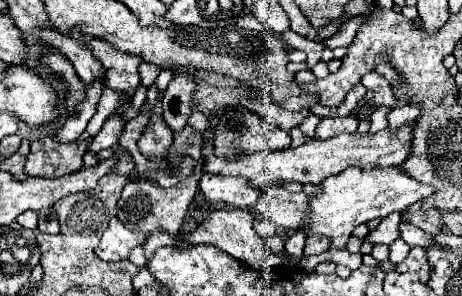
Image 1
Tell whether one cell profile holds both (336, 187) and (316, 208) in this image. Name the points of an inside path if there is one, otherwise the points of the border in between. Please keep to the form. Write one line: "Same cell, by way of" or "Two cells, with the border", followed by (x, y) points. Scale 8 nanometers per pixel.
Same cell, by way of (329, 198)

